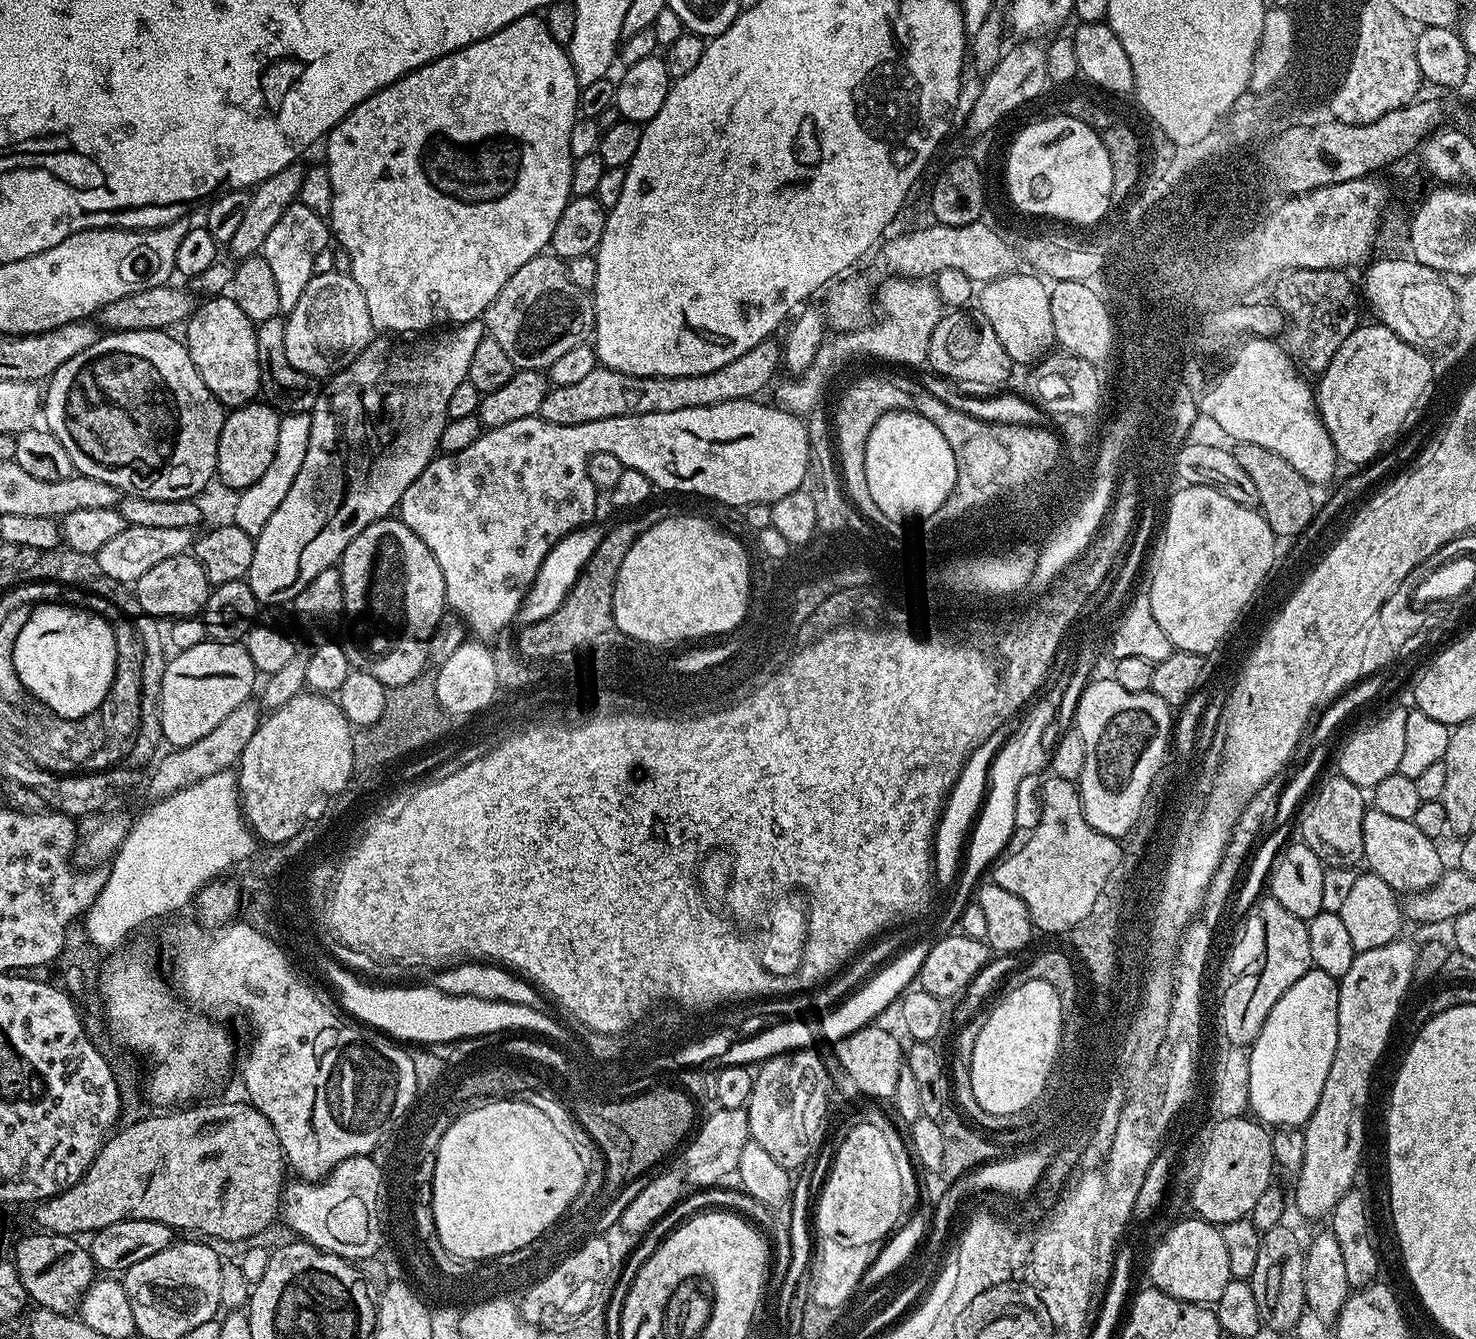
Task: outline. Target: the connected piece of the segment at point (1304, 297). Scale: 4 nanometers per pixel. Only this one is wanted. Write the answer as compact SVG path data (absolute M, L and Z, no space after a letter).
M1297 268L1279 281L1281 284L1276 288L1274 300L1286 317L1286 328L1288 324L1286 351L1305 373L1324 372L1334 354L1338 354L1342 342L1346 342L1346 338L1350 338L1350 334L1358 327L1361 319L1356 309L1358 292L1352 289L1348 275L1347 271L1338 268Z

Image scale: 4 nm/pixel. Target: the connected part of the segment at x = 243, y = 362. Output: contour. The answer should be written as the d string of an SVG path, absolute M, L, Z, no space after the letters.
M231 295L205 299L188 317L184 330L183 343L198 374L202 374L202 382L206 382L225 409L243 408L261 395L256 324L242 314Z

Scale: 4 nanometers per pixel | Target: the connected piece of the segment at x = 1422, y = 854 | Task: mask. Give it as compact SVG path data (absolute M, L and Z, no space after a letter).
M1374 807L1363 816L1364 860L1369 871L1380 876L1395 892L1421 892L1440 881L1440 852L1415 821L1391 817Z

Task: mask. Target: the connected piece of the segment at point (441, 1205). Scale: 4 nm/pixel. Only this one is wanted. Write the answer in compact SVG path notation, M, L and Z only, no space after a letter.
M496 1098L463 1111L446 1130L437 1147L432 1180L434 1226L442 1246L458 1260L490 1261L518 1250L542 1234L546 1218L567 1202L578 1187L578 1173L586 1167L572 1140L538 1106L515 1098Z

